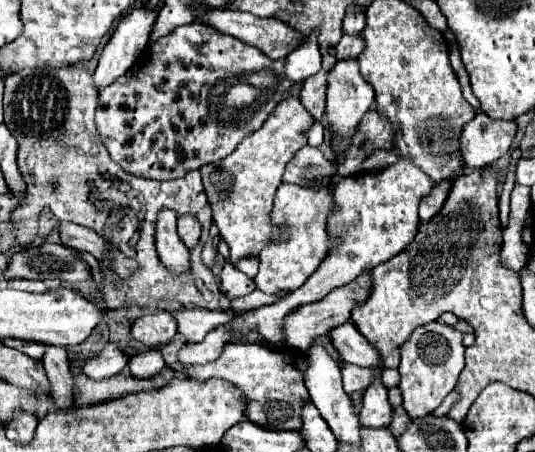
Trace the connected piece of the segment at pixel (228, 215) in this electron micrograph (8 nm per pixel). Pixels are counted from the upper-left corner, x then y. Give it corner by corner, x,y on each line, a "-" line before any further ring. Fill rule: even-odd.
286,97
268,115
264,127
248,135
230,157
216,165
200,169
208,205
212,207
212,219
220,231
220,237
230,249
230,263
238,263
244,257
258,257
260,251
272,241
286,241
286,227
276,227
270,219
272,199
282,183
282,173
292,161
296,151
308,145
306,131
314,125
314,117
302,107
298,97
-
220,175
228,175
228,183
220,185
-
220,187
226,187
220,191

